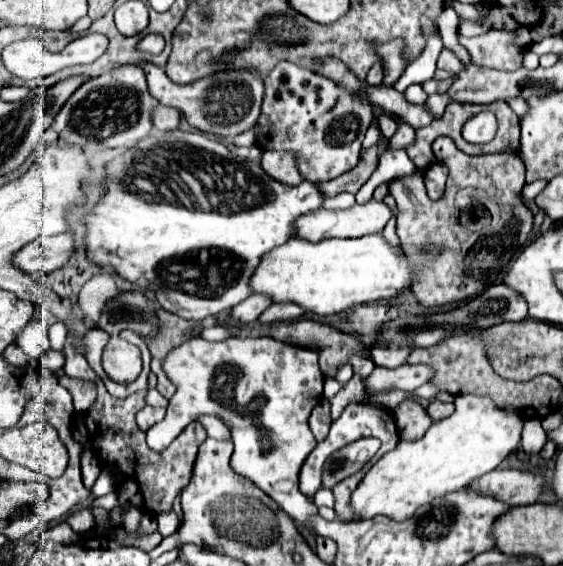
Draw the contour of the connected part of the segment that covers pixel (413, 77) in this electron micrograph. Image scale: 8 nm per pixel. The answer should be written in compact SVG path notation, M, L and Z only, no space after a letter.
M427 16L421 18L421 28L423 28L423 32L425 32L425 42L427 42L427 46L423 48L421 56L417 56L417 58L407 66L407 70L403 72L403 76L393 84L393 88L395 88L397 92L405 92L407 86L411 86L411 84L421 84L421 82L425 82L425 80L431 80L431 78L433 78L433 72L437 70L435 62L437 62L437 56L439 56L439 52L441 52L441 48L443 48L441 36L439 36L439 34L433 34L433 32L435 32L433 22L431 22Z

